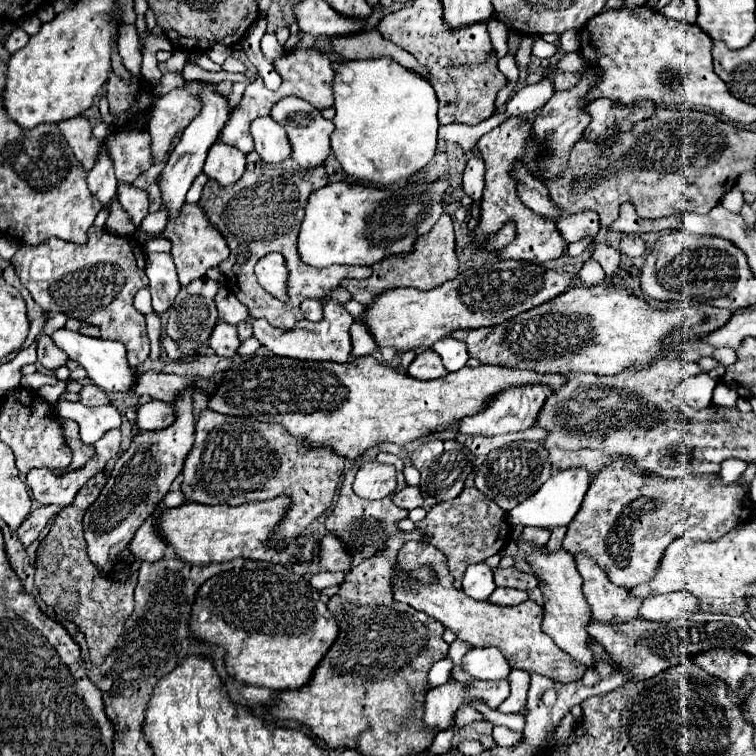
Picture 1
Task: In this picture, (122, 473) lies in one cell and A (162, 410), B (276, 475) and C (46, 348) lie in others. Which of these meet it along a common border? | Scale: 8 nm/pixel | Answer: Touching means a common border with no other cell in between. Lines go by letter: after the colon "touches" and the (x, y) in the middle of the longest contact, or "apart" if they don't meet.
A: touches (166, 426)
B: touches (190, 448)
C: apart

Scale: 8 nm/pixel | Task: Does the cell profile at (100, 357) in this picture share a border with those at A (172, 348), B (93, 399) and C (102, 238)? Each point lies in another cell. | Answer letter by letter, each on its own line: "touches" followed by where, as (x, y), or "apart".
A: apart
B: touches (100, 387)
C: touches (124, 347)

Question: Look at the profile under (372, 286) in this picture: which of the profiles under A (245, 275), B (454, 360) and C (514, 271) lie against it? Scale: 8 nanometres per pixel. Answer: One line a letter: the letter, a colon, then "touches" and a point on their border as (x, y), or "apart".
A: touches (356, 278)
B: apart
C: touches (411, 288)

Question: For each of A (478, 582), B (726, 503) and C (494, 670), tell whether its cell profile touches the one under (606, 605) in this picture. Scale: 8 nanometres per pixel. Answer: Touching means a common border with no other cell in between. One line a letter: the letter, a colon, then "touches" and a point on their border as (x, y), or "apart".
A: apart
B: touches (602, 570)
C: apart

